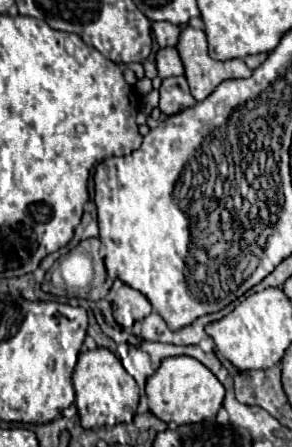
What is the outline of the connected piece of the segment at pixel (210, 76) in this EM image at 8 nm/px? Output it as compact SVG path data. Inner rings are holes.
M187 25L179 35L177 51L185 65L185 79L189 81L189 89L197 101L209 97L215 87L227 79L245 79L251 75L251 69L243 59L231 61L215 61L207 51L207 37L201 29L193 29Z

